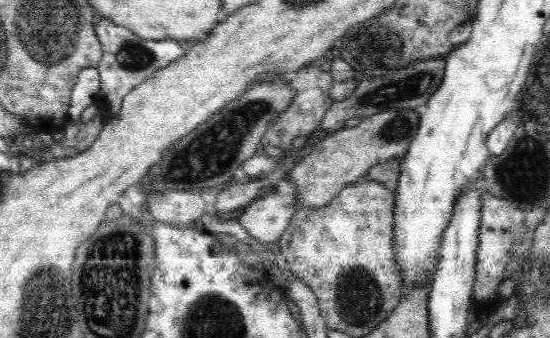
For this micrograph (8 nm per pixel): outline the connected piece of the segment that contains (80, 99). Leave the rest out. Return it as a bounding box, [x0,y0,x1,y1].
[67,67,100,124]

